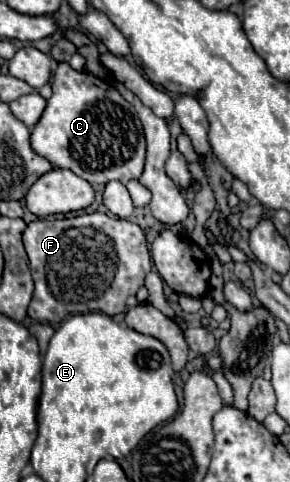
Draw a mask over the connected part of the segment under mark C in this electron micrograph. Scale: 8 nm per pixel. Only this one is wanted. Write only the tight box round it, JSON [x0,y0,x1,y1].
[31,64,145,184]

